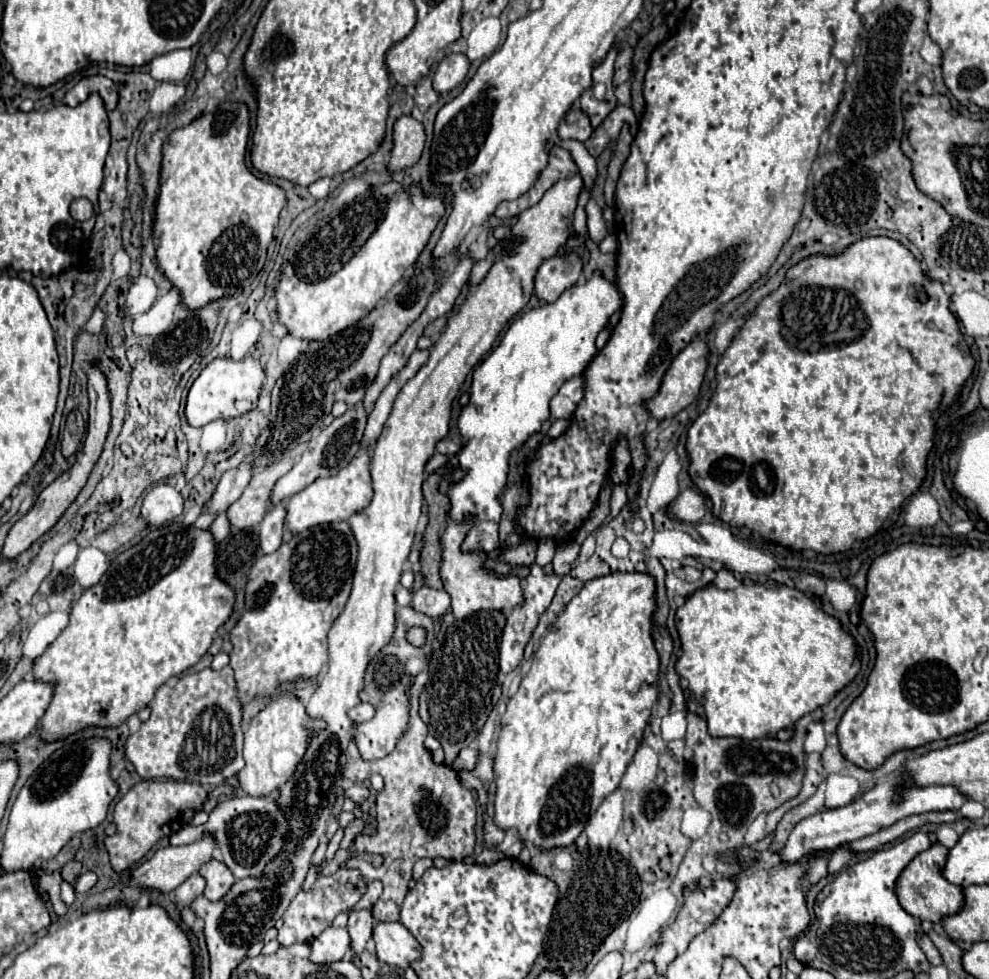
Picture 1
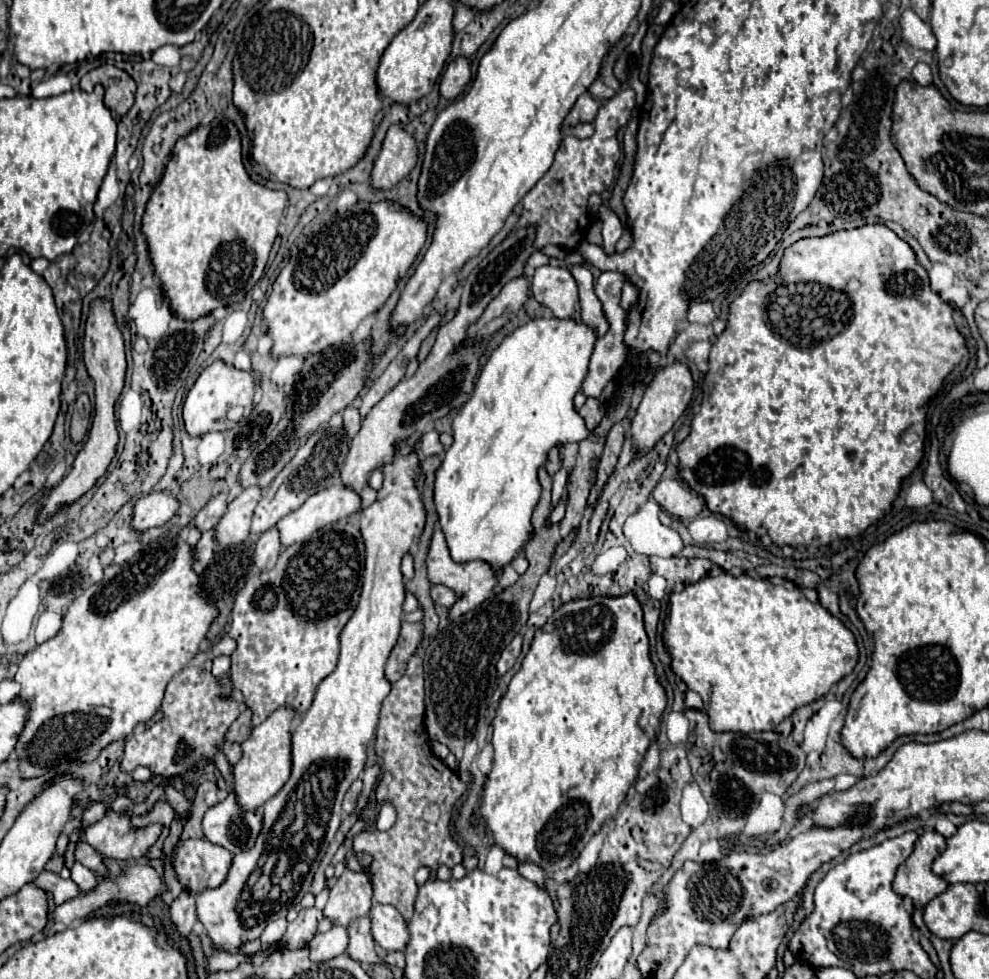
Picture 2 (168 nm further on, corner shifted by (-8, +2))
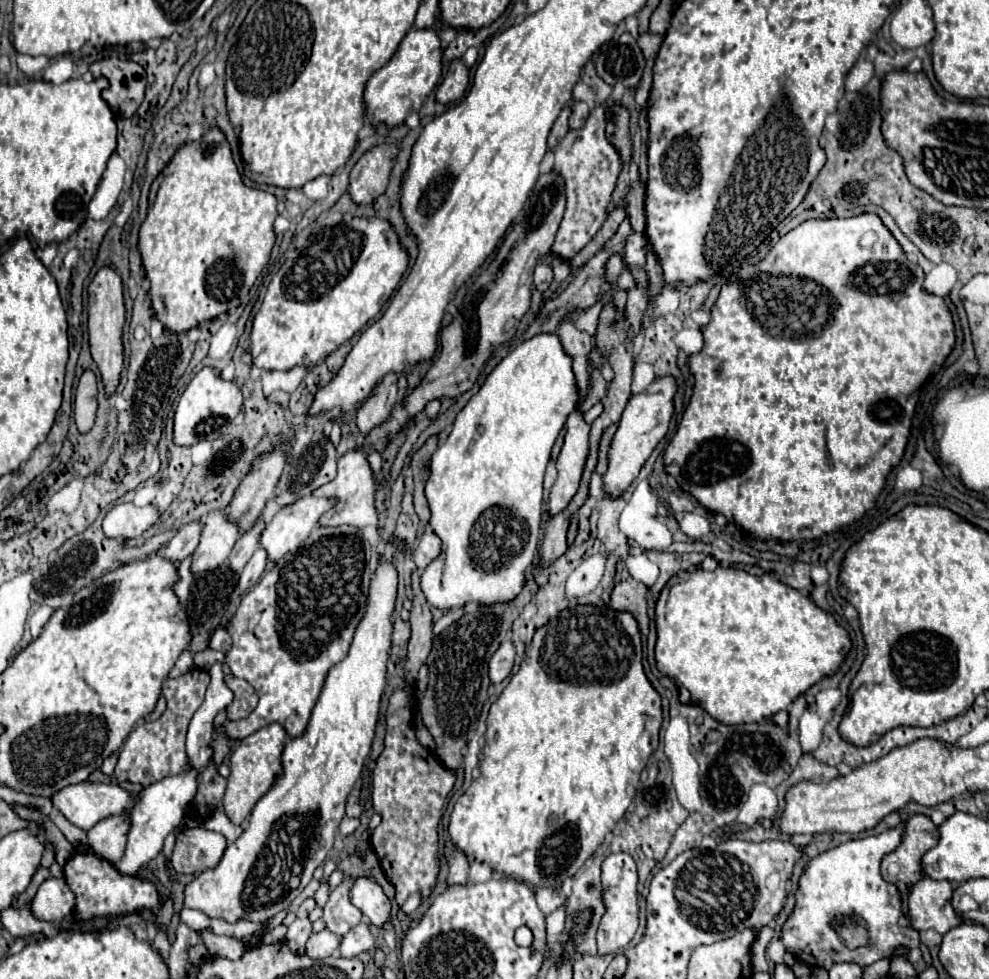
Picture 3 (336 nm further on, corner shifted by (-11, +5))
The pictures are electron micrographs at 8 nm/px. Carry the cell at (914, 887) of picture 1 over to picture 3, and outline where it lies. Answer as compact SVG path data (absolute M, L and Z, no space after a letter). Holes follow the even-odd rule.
M916 814L908 818L902 844L882 860L884 880L892 884L902 882L906 886L920 882L924 878L920 860L930 848L938 844L938 838L938 826L934 826L928 816Z

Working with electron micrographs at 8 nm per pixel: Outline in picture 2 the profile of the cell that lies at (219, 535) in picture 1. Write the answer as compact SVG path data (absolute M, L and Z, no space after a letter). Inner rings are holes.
M205 531L201 535L201 539L195 545L195 561L193 561L193 571L201 573L205 569L205 565L211 561L211 557L215 555L215 541L213 541L213 531Z

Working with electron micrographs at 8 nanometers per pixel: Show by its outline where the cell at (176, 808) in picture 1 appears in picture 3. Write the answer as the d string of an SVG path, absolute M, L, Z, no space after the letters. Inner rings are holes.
M104 818L88 830L88 842L100 858L114 864L124 854L126 832L110 832L110 818Z

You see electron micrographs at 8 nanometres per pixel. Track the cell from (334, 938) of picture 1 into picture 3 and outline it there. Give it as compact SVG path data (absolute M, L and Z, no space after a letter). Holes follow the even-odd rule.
M322 930L318 934L312 934L306 944L306 954L310 958L328 958L340 948L340 936L332 934L330 930Z

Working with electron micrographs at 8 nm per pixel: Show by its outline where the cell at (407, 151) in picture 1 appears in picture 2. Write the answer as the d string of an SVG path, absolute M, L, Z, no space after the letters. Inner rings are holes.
M391 125L381 151L373 163L371 187L373 189L391 189L401 179L405 179L417 163L417 145L411 133L399 125Z

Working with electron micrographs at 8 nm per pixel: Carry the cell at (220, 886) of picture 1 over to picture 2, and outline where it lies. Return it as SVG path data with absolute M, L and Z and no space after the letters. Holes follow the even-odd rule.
M207 839L179 841L173 849L173 871L179 883L199 893L203 889L219 887L231 867L233 853L221 845L213 845Z

